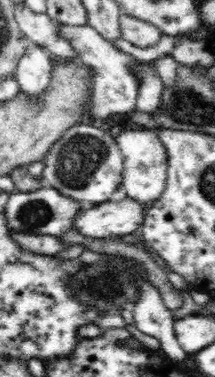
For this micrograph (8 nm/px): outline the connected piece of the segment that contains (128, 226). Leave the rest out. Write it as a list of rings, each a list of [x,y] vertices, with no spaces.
[[[127,197],[118,202],[106,201],[84,207],[76,215],[73,229],[92,239],[139,233],[146,219],[147,206]]]

